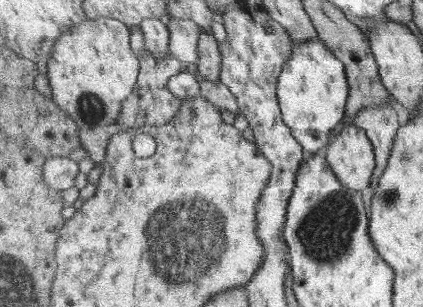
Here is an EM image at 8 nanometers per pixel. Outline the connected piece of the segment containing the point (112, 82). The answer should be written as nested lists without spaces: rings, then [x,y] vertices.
[[[99,17],[94,20],[84,20],[79,24],[74,24],[73,32],[69,32],[69,34],[65,34],[65,36],[61,36],[61,38],[57,40],[57,44],[55,44],[51,59],[48,63],[48,78],[53,94],[53,101],[62,110],[66,111],[69,114],[69,116],[78,125],[79,128],[85,128],[89,129],[89,131],[94,131],[96,127],[103,128],[104,126],[107,126],[109,124],[113,124],[115,122],[118,123],[119,118],[121,118],[124,103],[129,100],[130,96],[133,94],[133,91],[136,90],[141,68],[139,56],[135,56],[135,52],[131,50],[131,44],[129,44],[129,36],[131,36],[131,32],[129,32],[129,28],[125,26],[123,22],[119,22],[119,20],[115,20],[115,18]]]

